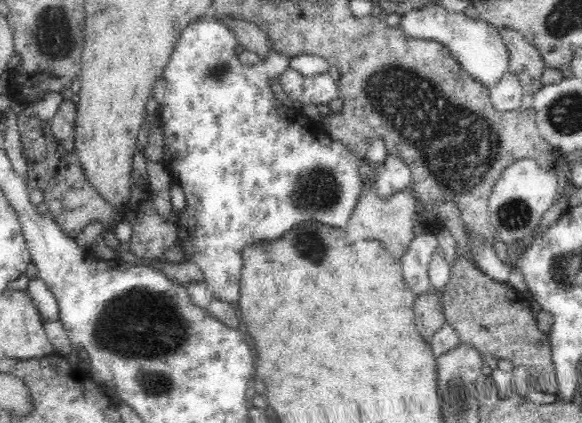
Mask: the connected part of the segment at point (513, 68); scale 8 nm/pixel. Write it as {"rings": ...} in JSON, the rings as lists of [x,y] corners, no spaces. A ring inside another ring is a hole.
{"rings":[[[509,27],[498,28],[509,51],[510,71],[517,75],[525,91],[537,92],[541,85],[542,73],[546,70],[540,52],[523,33]]]}

